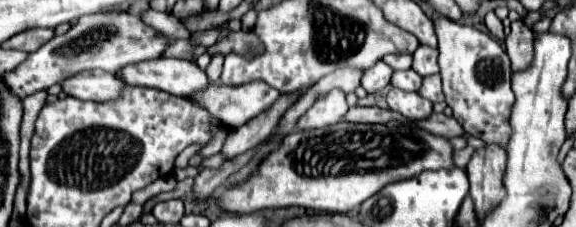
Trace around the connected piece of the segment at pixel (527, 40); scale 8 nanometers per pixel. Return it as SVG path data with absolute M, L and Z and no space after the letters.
M521 19L511 23L511 33L505 37L505 47L511 59L513 71L521 71L525 65L531 63L533 39L535 39L533 31Z

